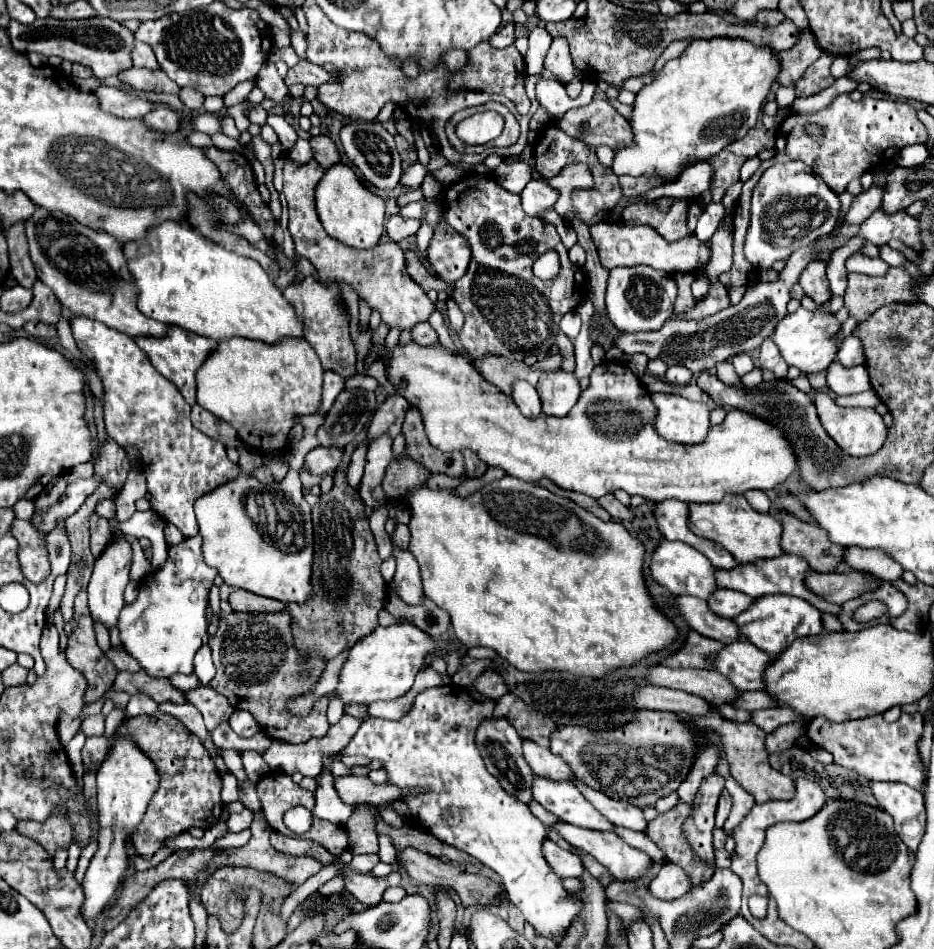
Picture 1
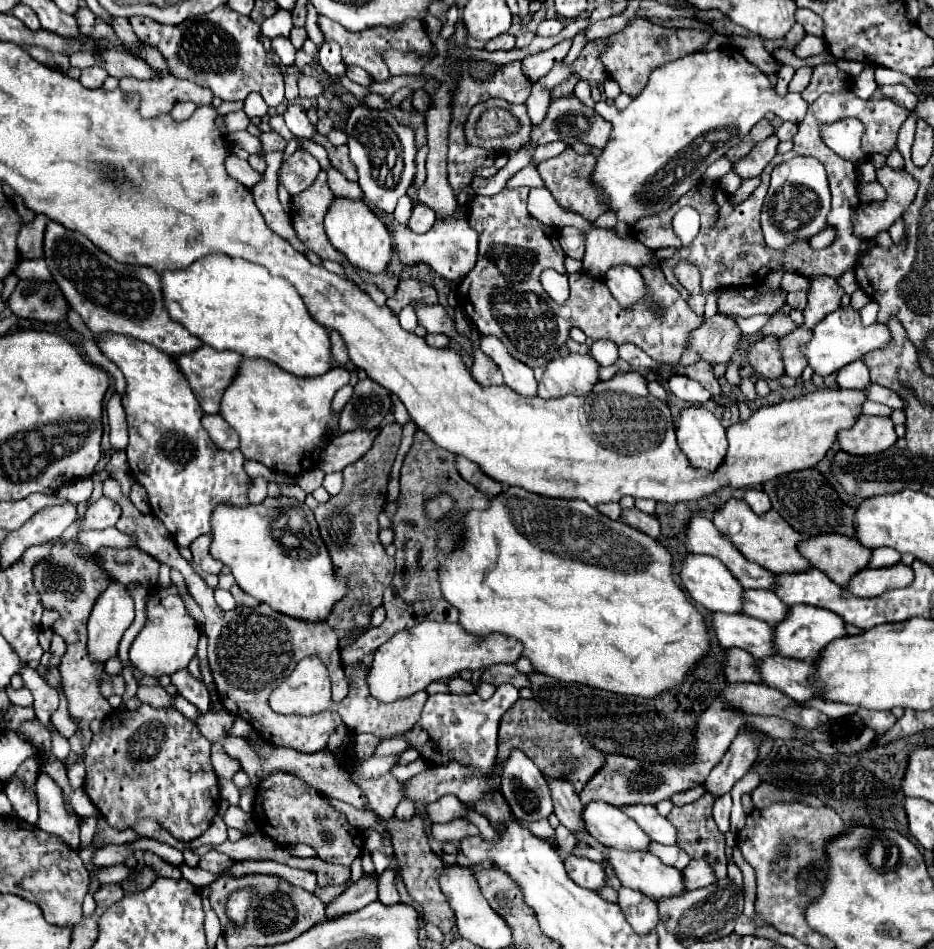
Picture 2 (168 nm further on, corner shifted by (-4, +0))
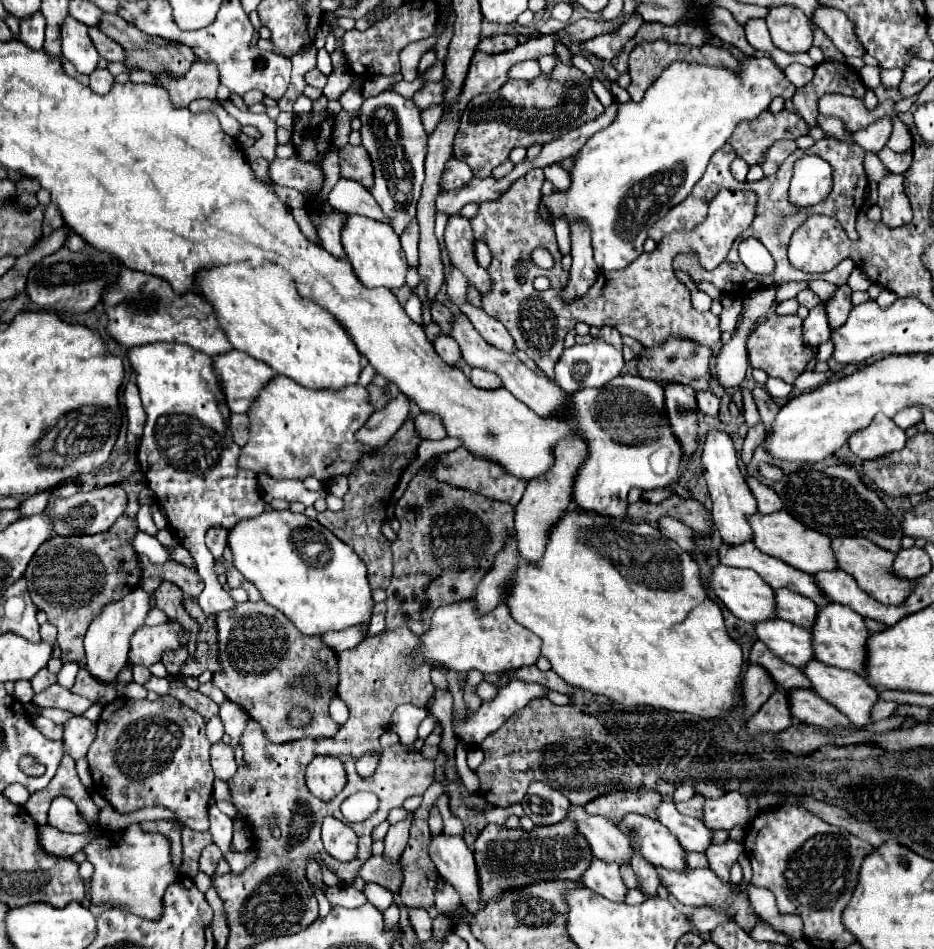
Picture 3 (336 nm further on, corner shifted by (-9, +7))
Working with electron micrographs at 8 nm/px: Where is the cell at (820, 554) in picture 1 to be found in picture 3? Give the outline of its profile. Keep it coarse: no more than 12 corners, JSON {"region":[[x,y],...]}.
{"region":[[860,536],[832,538],[838,568],[882,604],[912,586],[892,574],[896,554]]}

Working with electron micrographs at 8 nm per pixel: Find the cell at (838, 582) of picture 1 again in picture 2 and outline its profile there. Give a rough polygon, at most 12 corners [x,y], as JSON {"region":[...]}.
{"region":[[903,561],[891,567],[863,569],[847,591],[877,597],[907,587],[915,573]]}

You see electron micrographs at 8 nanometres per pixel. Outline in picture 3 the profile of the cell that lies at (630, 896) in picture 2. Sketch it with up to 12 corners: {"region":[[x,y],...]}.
{"region":[[634,854],[632,870],[640,892],[658,894],[658,874],[650,862]]}

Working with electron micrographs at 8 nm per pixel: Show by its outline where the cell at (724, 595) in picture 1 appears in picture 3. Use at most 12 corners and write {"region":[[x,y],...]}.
{"region":[[774,590],[776,616],[812,628],[818,606],[798,592]]}

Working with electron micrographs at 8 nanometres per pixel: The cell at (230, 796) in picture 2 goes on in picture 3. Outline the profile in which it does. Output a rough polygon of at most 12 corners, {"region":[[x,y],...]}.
{"region":[[228,744],[212,746],[212,768],[224,782],[238,766]]}

